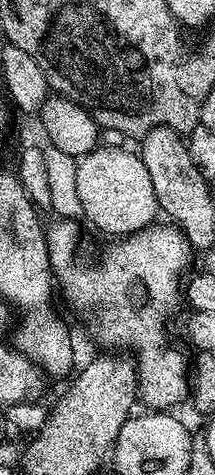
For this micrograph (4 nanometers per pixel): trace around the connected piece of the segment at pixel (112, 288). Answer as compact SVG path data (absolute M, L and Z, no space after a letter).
M62 218L54 224L45 229L46 240L47 240L47 250L50 255L51 266L53 275L56 277L57 287L60 289L62 287L62 296L75 308L78 312L98 312L98 329L95 330L94 336L103 344L103 349L106 350L130 350L126 348L135 348L138 351L138 356L136 355L136 367L138 370L138 395L140 397L141 403L146 403L145 407L150 410L174 410L174 407L181 402L182 399L187 399L188 393L191 391L192 384L188 379L188 360L181 356L174 348L162 349L162 343L166 340L166 315L173 310L178 304L178 298L180 302L180 282L178 286L178 279L181 278L182 274L185 272L186 267L190 264L190 255L192 255L192 249L190 243L186 241L186 235L178 229L176 226L169 226L170 228L165 228L162 222L155 222L150 225L149 228L140 230L139 232L132 233L131 236L125 237L121 242L114 242L110 249L103 254L102 258L102 268L81 268L78 265L78 260L74 255L78 252L78 223L79 221L74 218Z

